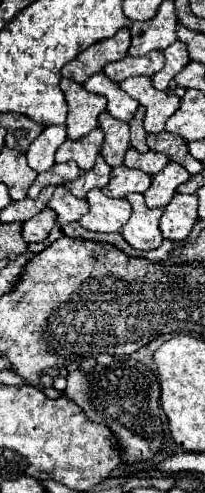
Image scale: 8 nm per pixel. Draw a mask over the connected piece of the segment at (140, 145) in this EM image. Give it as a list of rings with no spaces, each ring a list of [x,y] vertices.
[[[140,105],[138,111],[136,111],[136,115],[134,115],[134,119],[130,121],[130,133],[132,133],[130,143],[132,143],[132,147],[134,147],[136,151],[146,153],[146,151],[150,151],[150,149],[148,149],[148,145],[146,145],[146,135],[148,135],[148,133],[144,131],[142,119],[144,119],[144,107]]]

